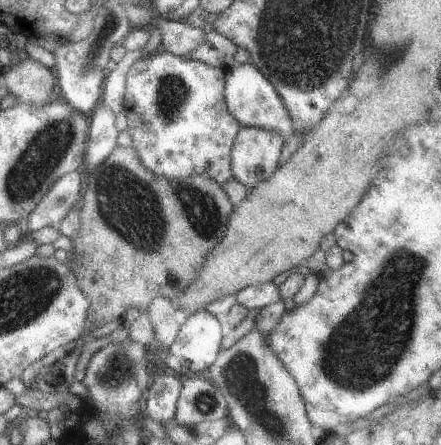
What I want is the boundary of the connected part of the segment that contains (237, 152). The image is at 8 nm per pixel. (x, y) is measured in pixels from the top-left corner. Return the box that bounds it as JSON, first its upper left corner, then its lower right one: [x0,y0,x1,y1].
[231,127,287,189]

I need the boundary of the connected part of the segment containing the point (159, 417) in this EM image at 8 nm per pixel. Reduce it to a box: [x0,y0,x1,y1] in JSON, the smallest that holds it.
[143,371,183,423]

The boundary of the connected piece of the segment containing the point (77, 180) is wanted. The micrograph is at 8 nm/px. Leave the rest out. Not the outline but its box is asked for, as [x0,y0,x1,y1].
[28,171,84,236]

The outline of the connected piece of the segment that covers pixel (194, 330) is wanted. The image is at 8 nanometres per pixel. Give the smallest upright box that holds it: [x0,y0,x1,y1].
[166,310,226,375]

